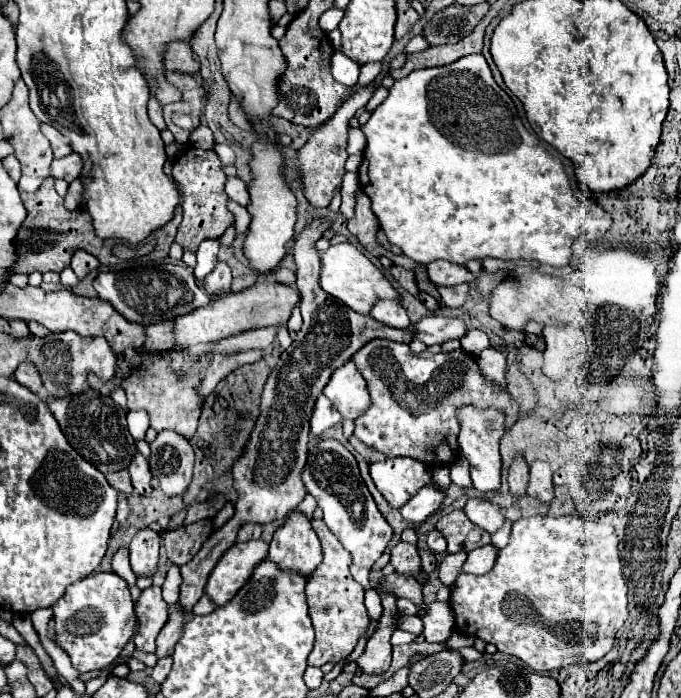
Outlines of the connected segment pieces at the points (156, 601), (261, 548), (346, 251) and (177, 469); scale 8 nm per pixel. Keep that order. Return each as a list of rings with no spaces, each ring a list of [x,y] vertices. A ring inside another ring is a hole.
[[[150,586],[140,592],[136,606],[134,606],[136,616],[140,620],[138,634],[134,636],[136,650],[154,652],[154,648],[156,648],[154,640],[168,620],[168,608],[170,606],[162,600],[158,586]]]
[[[248,540],[234,544],[216,564],[212,570],[208,584],[206,584],[206,596],[222,606],[230,602],[236,592],[250,580],[250,572],[268,556],[268,542],[264,540]]]
[[[350,242],[346,244],[334,244],[322,256],[322,274],[320,274],[320,286],[330,296],[342,300],[346,306],[350,306],[358,314],[368,314],[372,306],[378,300],[400,300],[400,294],[390,284],[390,280],[378,270],[356,246]]]
[[[164,430],[150,442],[150,470],[154,482],[166,492],[166,496],[184,494],[192,480],[194,450],[190,442],[172,432]]]

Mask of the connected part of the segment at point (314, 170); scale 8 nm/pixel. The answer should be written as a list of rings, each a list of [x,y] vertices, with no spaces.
[[[370,82],[364,88],[358,88],[350,100],[346,104],[342,104],[338,108],[338,112],[324,124],[320,126],[310,138],[308,142],[300,148],[300,160],[298,160],[298,168],[300,168],[300,178],[304,184],[304,194],[310,200],[310,204],[314,206],[328,206],[332,196],[334,196],[334,188],[342,184],[342,176],[344,176],[344,162],[348,158],[346,154],[346,140],[348,140],[348,120],[356,114],[358,108],[366,106],[366,102],[370,100],[374,88],[378,84]]]

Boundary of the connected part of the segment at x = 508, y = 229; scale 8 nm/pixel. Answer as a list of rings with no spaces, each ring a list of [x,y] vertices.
[[[482,54],[464,56],[458,62],[438,66],[438,68],[422,68],[414,70],[408,76],[396,80],[392,88],[388,90],[388,98],[372,112],[370,120],[362,126],[362,132],[366,134],[366,148],[362,166],[358,170],[360,186],[366,192],[366,196],[372,200],[372,210],[380,220],[380,228],[386,232],[386,238],[390,244],[398,246],[408,258],[412,258],[418,264],[428,264],[434,260],[448,260],[454,264],[464,266],[472,258],[500,258],[500,260],[538,260],[540,264],[550,266],[566,266],[572,256],[572,242],[578,236],[590,236],[592,240],[602,238],[608,228],[612,226],[612,218],[608,212],[604,212],[600,206],[584,206],[572,192],[570,178],[564,168],[564,158],[558,154],[552,154],[546,150],[546,146],[540,142],[540,138],[524,128],[516,114],[516,106],[510,100],[510,96],[494,82],[492,72],[488,68],[488,62]]]

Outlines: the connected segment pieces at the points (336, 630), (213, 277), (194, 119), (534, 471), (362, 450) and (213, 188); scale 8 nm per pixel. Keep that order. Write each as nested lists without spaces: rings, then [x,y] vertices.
[[[312,518],[312,528],[320,538],[324,560],[318,570],[306,582],[306,602],[308,602],[308,616],[312,618],[312,626],[316,630],[314,650],[308,656],[308,666],[322,666],[326,662],[336,664],[342,658],[348,658],[358,644],[360,636],[366,634],[370,624],[368,612],[364,606],[364,588],[354,582],[350,576],[350,556],[340,544],[340,540],[326,528],[322,520]]]
[[[218,262],[214,272],[204,278],[204,290],[206,290],[208,296],[230,294],[230,280],[232,280],[232,274],[230,274],[228,264]]]
[[[168,72],[166,78],[182,92],[182,100],[164,108],[164,120],[176,142],[186,144],[190,132],[196,130],[200,124],[200,114],[204,108],[204,90],[188,74]]]
[[[532,462],[530,464],[530,484],[528,484],[528,496],[552,502],[554,500],[554,484],[552,484],[552,466],[548,462]]]
[[[354,436],[350,438],[350,444],[354,446],[354,450],[368,462],[368,464],[372,464],[372,462],[378,462],[378,460],[384,460],[386,456],[382,454],[382,452],[376,452],[376,450],[372,450],[372,448],[368,448],[368,446],[364,446],[362,442],[358,442]]]
[[[188,148],[174,164],[172,168],[174,182],[182,188],[182,222],[178,226],[176,244],[182,246],[182,250],[196,252],[200,242],[204,240],[218,240],[232,224],[234,214],[228,210],[228,194],[224,192],[224,180],[226,174],[222,172],[222,162],[214,150],[200,150],[200,148]]]

